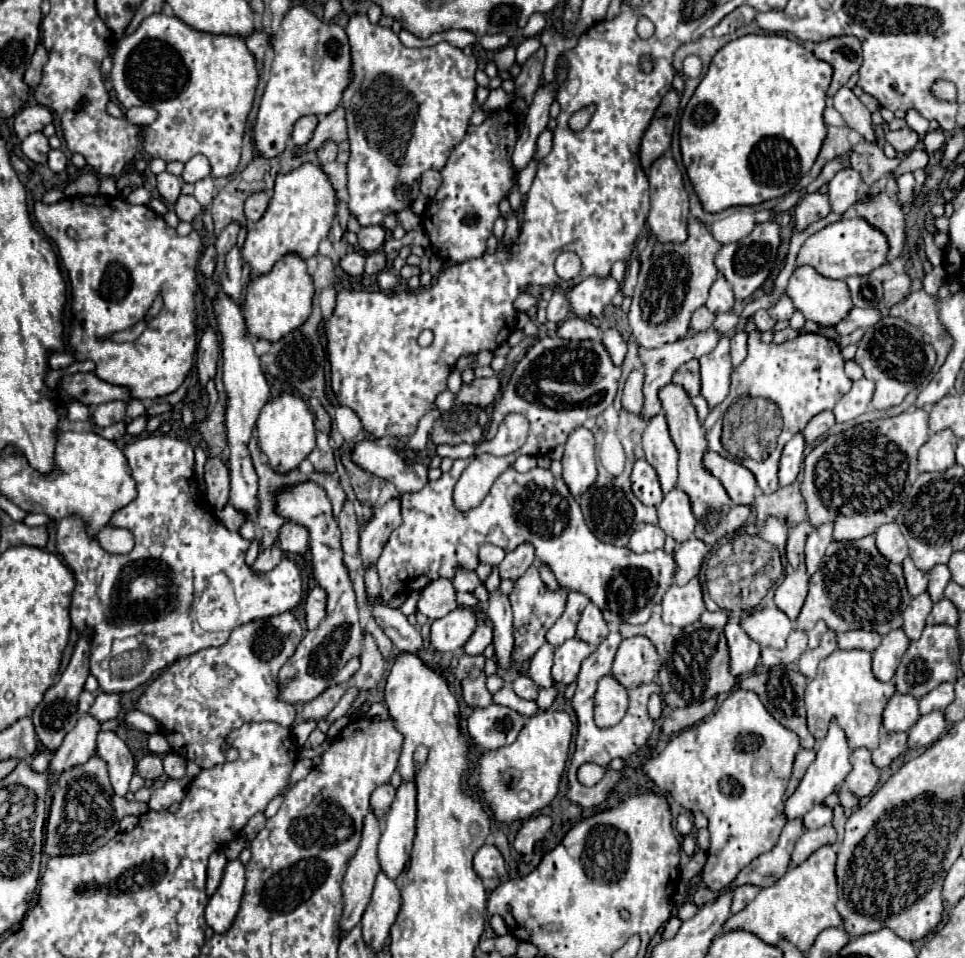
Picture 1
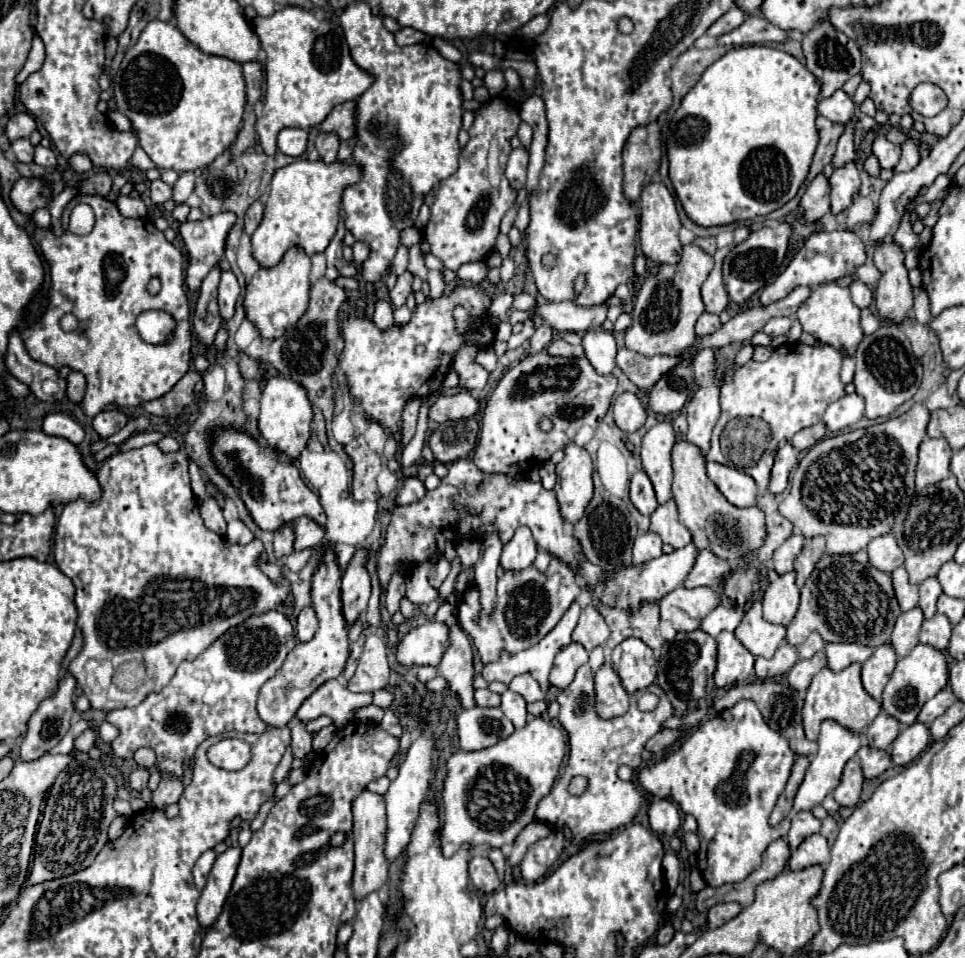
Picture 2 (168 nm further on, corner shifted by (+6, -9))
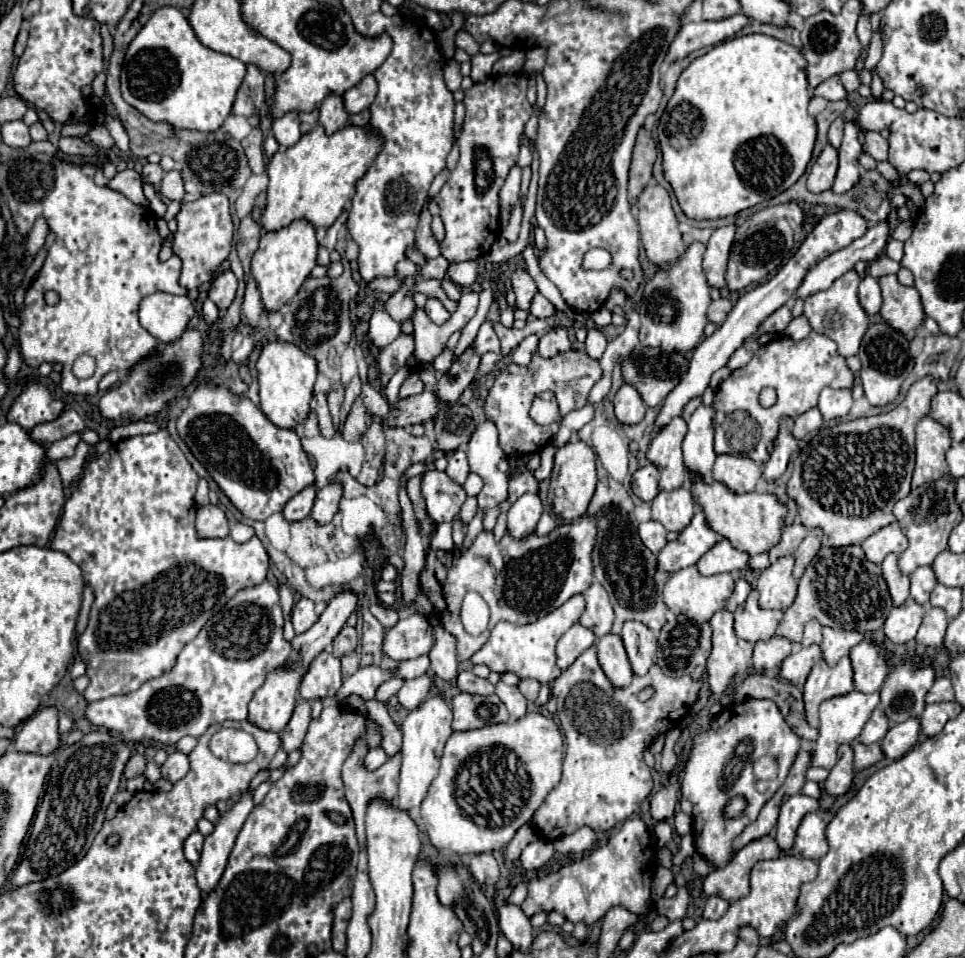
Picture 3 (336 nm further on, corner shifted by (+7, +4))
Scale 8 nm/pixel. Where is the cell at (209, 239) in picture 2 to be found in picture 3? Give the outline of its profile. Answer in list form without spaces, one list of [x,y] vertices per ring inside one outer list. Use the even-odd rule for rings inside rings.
[[[210,193],[194,203],[182,203],[176,221],[178,221],[178,231],[174,233],[174,253],[182,259],[180,285],[186,287],[188,291],[198,289],[202,283],[212,279],[214,269],[230,253],[232,235],[234,235],[230,201],[224,193]]]

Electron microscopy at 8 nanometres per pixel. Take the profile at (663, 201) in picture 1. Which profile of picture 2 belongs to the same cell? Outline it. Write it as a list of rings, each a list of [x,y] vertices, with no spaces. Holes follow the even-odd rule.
[[[661,182],[647,184],[639,198],[641,204],[641,224],[639,224],[639,242],[643,254],[655,264],[677,264],[681,260],[681,242],[679,242],[679,214],[673,202],[673,196]]]

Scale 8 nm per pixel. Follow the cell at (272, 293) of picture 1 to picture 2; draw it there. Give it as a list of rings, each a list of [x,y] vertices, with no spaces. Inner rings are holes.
[[[293,246],[285,252],[285,256],[281,258],[281,262],[273,268],[259,268],[251,280],[251,284],[247,286],[245,292],[245,310],[247,310],[247,318],[259,328],[261,336],[265,340],[273,340],[279,338],[285,330],[273,326],[273,314],[275,312],[285,312],[289,326],[293,326],[299,316],[303,316],[303,312],[307,310],[307,300],[309,300],[309,270],[311,270],[311,260],[309,256],[303,252],[303,248]]]

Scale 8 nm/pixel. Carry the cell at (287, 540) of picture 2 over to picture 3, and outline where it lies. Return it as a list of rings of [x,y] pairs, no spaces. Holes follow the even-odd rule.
[[[306,487],[304,491],[300,491],[296,497],[292,497],[282,515],[286,521],[294,523],[294,521],[302,521],[310,515],[310,509],[312,509],[312,503],[314,503],[314,487]]]

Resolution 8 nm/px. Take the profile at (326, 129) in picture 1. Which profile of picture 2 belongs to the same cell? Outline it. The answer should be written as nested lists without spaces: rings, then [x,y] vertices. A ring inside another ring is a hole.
[[[355,100],[335,106],[331,110],[331,114],[325,118],[325,122],[321,124],[321,130],[337,132],[339,140],[347,140],[347,138],[355,136],[355,106],[357,106]]]

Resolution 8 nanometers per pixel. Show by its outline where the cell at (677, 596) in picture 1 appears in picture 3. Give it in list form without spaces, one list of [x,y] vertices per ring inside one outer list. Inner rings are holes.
[[[686,567],[674,575],[670,575],[670,579],[664,585],[664,603],[670,611],[674,611],[676,615],[686,615],[688,619],[694,619],[696,623],[706,623],[710,621],[710,617],[720,611],[724,607],[724,601],[730,597],[734,589],[734,577],[730,573],[718,573],[718,575],[710,575],[704,577],[696,571],[696,567]]]

